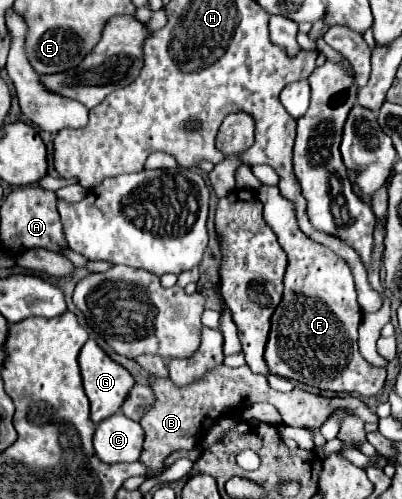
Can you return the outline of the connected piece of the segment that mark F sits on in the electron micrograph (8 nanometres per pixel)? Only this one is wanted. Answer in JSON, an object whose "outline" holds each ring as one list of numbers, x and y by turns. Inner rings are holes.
{"outline":[[261,186,257,192,259,200,263,202,263,216,267,224,275,230,281,248,287,254,287,268,285,268,285,280,283,280,283,298,279,306,275,308,271,316,271,332,265,348,265,362,267,368,273,374,279,374,283,378,299,380,307,386,315,386,321,390,333,390,333,392,349,392,349,394,361,394,361,396,375,396,385,382,385,368,371,366,359,352,357,346,357,328,361,324,361,308,357,304,355,294,355,282,351,268,345,260,335,256,329,248,309,240,297,226,295,220,295,206,287,198,279,194,277,186]]}

